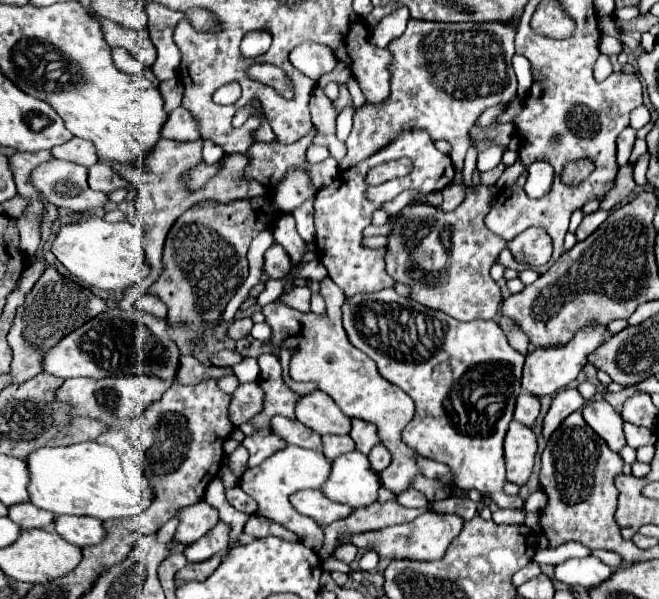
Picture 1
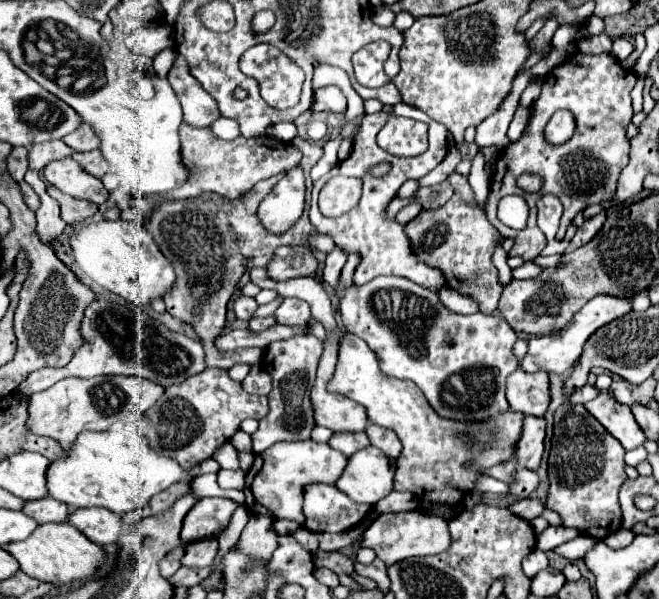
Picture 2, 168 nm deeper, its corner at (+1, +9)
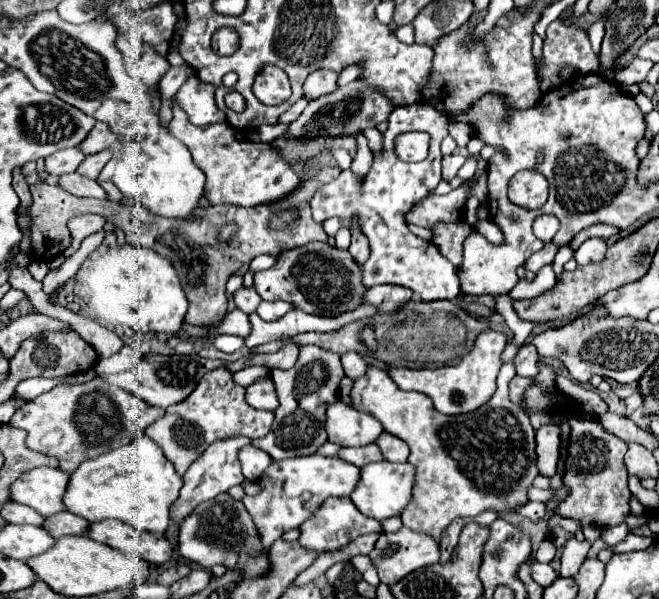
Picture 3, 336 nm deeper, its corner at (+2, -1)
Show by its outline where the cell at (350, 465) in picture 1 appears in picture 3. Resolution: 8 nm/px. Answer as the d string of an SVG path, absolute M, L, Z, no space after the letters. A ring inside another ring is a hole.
M377 461L361 469L361 479L355 491L351 493L351 501L363 515L373 519L387 519L387 517L399 515L405 509L405 505L411 499L411 487L413 487L413 465Z

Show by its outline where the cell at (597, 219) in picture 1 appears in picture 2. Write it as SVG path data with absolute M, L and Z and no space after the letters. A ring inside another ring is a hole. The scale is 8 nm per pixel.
M600 213L600 215L592 217L590 221L584 221L584 225L576 231L576 235L572 239L572 247L582 247L582 245L590 243L594 239L594 235L602 229L604 221L606 221L606 213Z

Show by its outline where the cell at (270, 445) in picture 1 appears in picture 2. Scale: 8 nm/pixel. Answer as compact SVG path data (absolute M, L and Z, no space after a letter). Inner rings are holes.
M300 335L300 337L292 337L286 341L276 341L276 343L268 345L268 349L262 357L262 365L266 365L264 369L272 375L274 389L268 395L270 413L260 421L258 431L252 435L254 453L262 453L280 441L310 439L310 433L316 427L314 409L310 403L310 391L316 381L316 369L318 369L322 351L324 351L322 341L316 339L314 335ZM284 397L286 397L286 403L284 403Z

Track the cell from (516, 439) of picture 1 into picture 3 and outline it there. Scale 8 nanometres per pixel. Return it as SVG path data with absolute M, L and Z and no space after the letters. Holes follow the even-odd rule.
M549 423L543 425L535 431L535 453L537 453L537 469L539 475L551 477L557 469L557 459L559 459L559 427Z

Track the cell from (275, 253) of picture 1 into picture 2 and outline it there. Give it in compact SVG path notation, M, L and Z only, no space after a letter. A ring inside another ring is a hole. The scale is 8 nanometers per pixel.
M280 247L268 263L272 281L288 281L296 277L316 279L318 259L308 247Z

